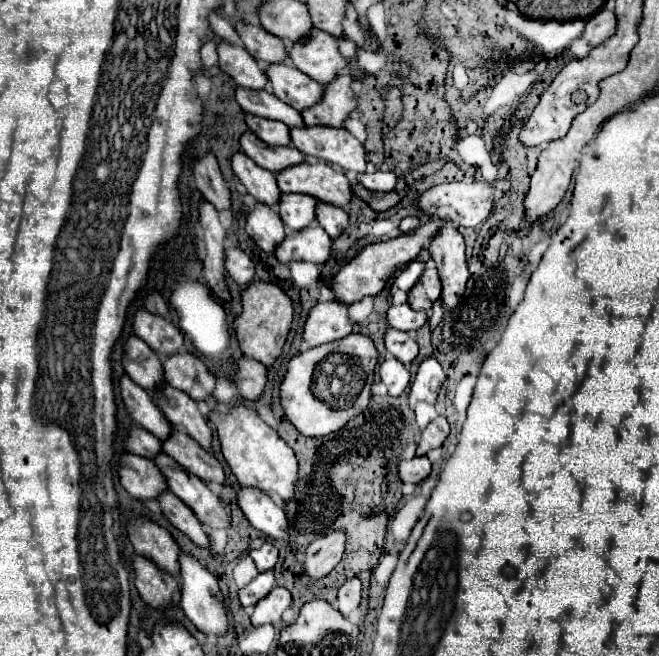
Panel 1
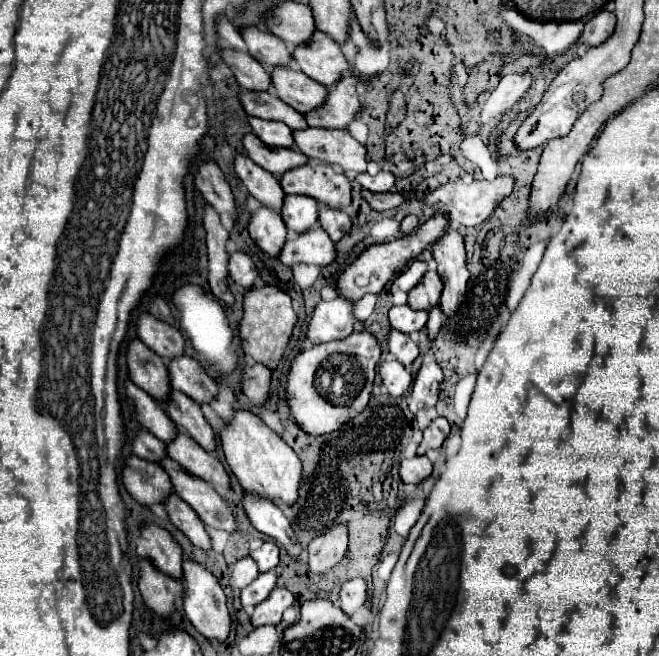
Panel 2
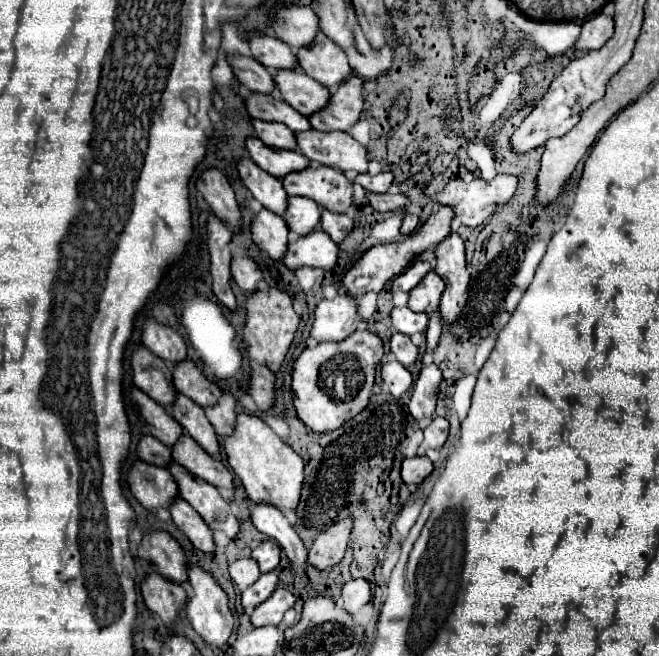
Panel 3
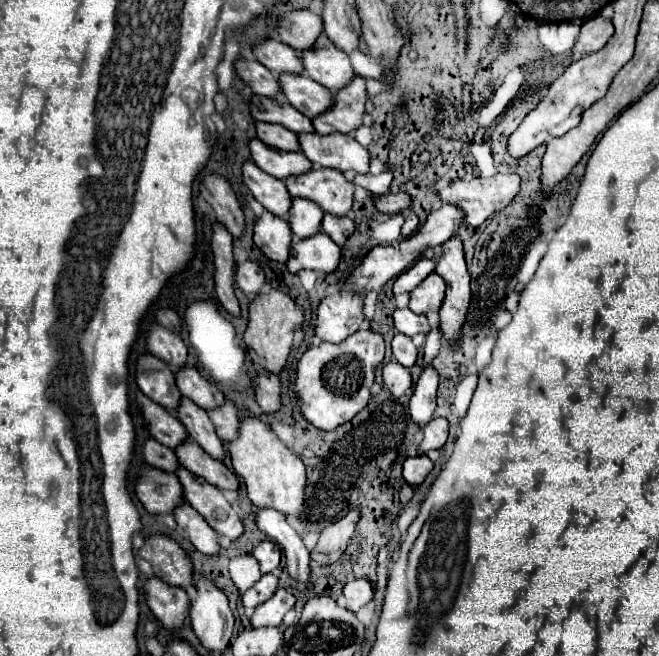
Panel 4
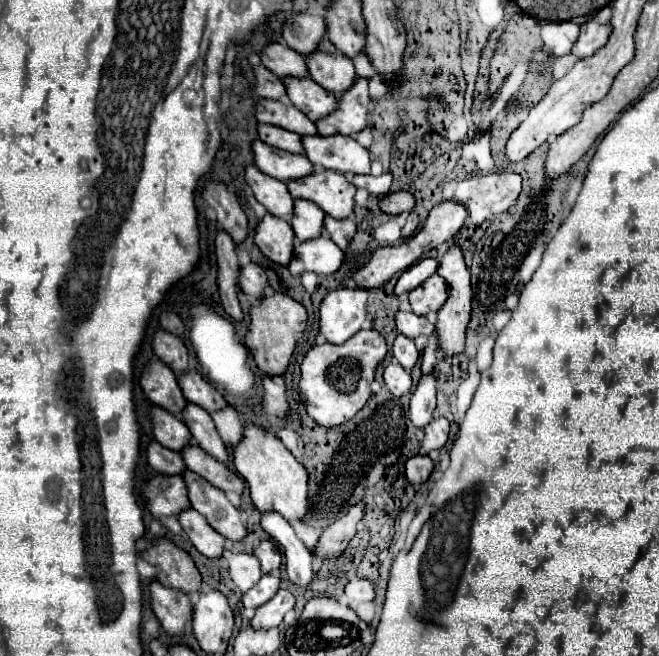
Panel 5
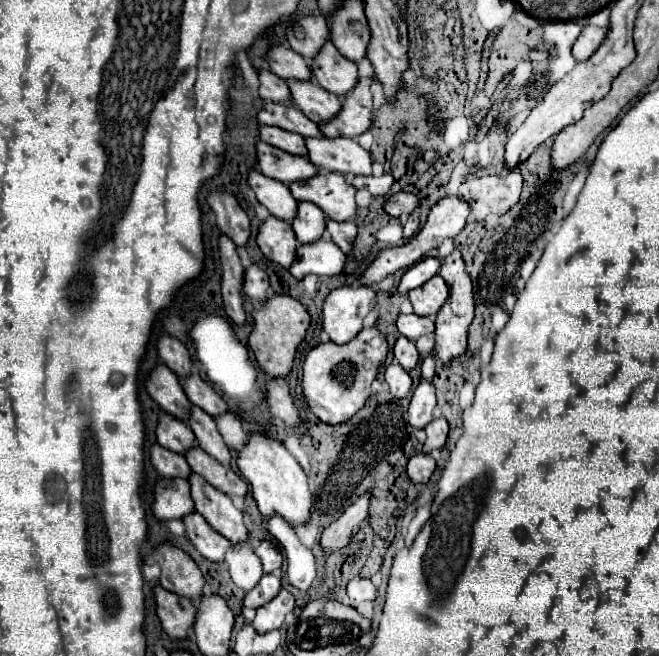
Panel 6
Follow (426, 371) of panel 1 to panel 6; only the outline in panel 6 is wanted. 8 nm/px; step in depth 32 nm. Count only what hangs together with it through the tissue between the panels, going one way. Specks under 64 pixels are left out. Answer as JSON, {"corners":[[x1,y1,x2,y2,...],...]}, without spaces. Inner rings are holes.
{"corners":[[420,380,418,388,412,394,410,400,410,424,414,428,424,428,430,420,432,420,432,412,436,408,436,392,434,392,434,384,430,380]]}

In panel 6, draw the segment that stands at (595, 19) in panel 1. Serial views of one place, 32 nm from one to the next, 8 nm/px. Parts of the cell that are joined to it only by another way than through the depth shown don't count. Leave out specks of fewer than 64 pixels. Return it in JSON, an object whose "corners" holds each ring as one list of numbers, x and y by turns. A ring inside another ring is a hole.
{"corners":[[588,24,582,28,576,44,572,46,572,54,576,60,588,60,596,52,596,48,604,42,604,36,608,34,608,28,600,28,594,24]]}

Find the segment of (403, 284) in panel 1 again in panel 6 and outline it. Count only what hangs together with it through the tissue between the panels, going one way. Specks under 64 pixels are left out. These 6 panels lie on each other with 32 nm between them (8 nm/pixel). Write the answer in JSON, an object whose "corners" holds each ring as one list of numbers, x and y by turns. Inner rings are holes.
{"corners":[[424,258,420,262,416,262,412,268,408,268,400,282,398,282,398,292,400,294,408,294,410,290,422,286,426,280,430,280,434,274,438,274,440,270,440,260,436,258]]}

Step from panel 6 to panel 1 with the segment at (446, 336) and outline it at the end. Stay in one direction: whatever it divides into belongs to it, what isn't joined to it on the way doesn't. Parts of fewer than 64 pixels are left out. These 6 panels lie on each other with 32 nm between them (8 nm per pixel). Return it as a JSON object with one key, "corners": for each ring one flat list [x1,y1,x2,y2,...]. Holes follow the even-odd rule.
{"corners":[[448,220,430,242,430,256,436,262,442,280,442,302,446,308,454,308,466,288,468,268,464,256,464,238,456,226]]}

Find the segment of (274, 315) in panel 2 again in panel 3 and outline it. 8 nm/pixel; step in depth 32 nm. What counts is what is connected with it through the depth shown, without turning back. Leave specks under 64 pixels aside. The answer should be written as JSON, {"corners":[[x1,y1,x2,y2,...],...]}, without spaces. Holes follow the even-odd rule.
{"corners":[[278,288,252,292,246,300,246,322,244,322,244,330,242,330,244,346,246,346,250,360,254,360,256,364,264,364,272,372,276,372,290,348,298,322,300,322,300,316,294,312,292,298,286,292,282,292]]}

